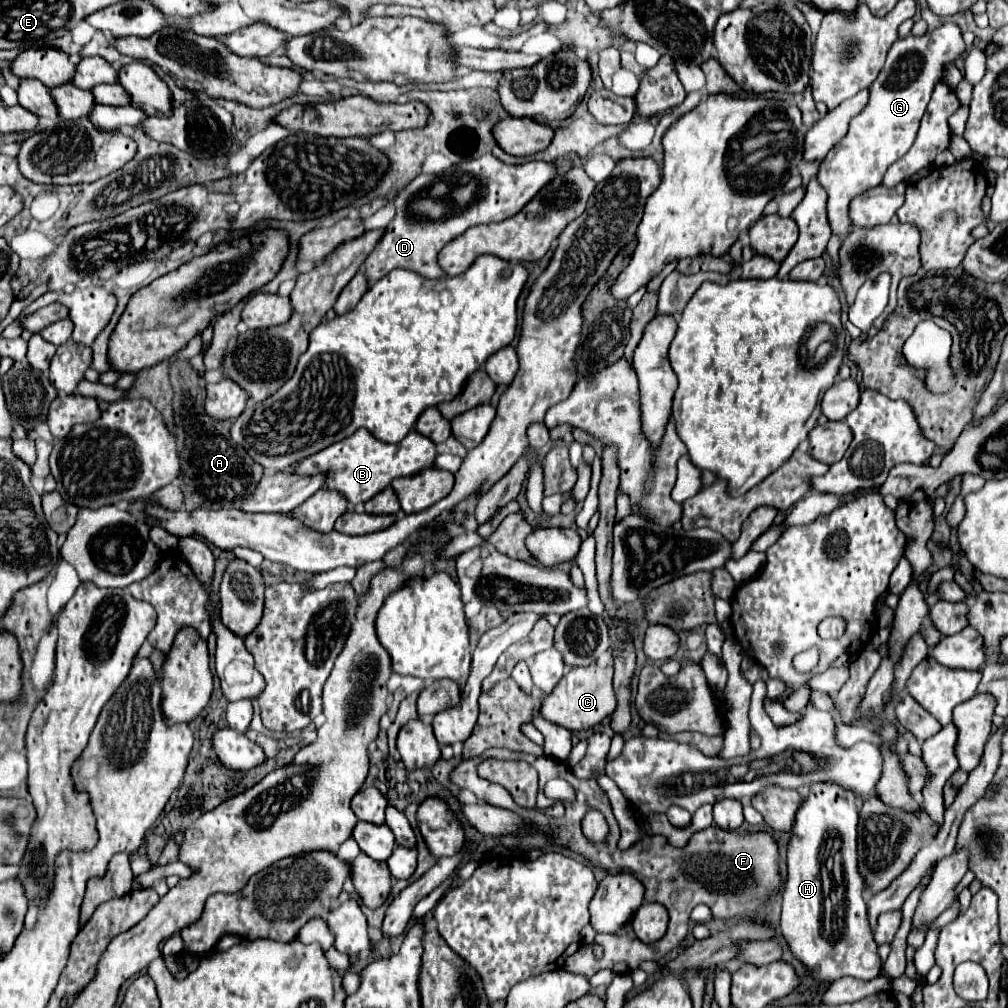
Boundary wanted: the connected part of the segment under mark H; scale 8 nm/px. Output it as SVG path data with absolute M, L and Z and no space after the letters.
M814 782L808 786L802 806L796 812L794 826L788 840L788 878L784 884L780 932L786 938L790 952L812 970L814 978L838 980L842 976L856 976L872 980L880 974L880 956L868 926L866 902L862 898L864 880L858 872L856 854L856 826L858 806L856 794L836 782Z

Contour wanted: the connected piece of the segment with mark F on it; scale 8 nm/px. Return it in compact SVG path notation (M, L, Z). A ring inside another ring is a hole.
M490 748L480 756L462 760L452 772L450 772L450 782L456 784L458 788L470 790L476 796L480 796L486 802L494 802L496 806L504 806L508 810L518 810L518 814L528 814L528 818L532 818L532 822L546 822L548 816L540 814L542 810L542 798L548 798L544 794L544 784L552 778L564 778L574 790L576 790L576 800L566 802L566 816L562 818L564 826L568 826L568 834L564 834L564 838L554 838L560 844L566 844L570 850L580 852L588 862L592 862L592 866L600 866L610 874L618 874L618 872L632 872L644 886L646 886L646 902L660 902L668 914L670 914L670 924L668 924L668 932L664 938L660 938L658 942L652 944L644 944L638 938L628 938L628 936L618 936L618 934L598 934L596 936L596 944L602 946L604 954L602 958L594 956L594 946L592 944L584 944L576 954L572 954L570 958L566 958L564 968L572 974L580 974L584 978L592 978L598 970L608 968L614 974L628 974L630 970L638 968L638 964L642 960L660 960L664 958L674 946L678 946L684 936L688 934L690 926L690 912L694 906L698 904L706 904L712 912L720 912L720 918L734 918L734 916L746 916L746 914L754 914L760 906L766 904L766 894L772 896L778 892L780 888L780 870L778 870L778 846L776 842L768 836L768 834L750 834L750 836L740 836L740 834L732 834L732 832L724 832L716 826L710 826L698 834L694 834L690 838L690 842L684 848L674 848L666 842L664 836L646 836L642 838L638 844L634 844L630 850L622 852L616 844L616 820L612 814L612 806L610 800L606 796L606 792L596 784L596 780L580 780L572 774L572 770L568 768L566 762L562 760L554 760L548 756L534 756L534 754L522 754L522 752L512 752L506 748ZM484 758L500 758L500 760L526 760L528 764L532 764L538 774L540 774L540 792L538 792L538 810L526 810L522 806L518 806L510 792L500 786L500 784L492 784L488 780L482 780L476 772L478 764ZM594 808L600 810L608 822L608 836L602 842L592 842L582 834L582 820L586 816L586 812Z

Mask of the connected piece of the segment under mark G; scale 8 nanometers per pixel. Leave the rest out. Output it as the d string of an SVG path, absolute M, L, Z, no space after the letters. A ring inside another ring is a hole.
M946 22L924 36L906 36L892 44L882 72L870 86L868 106L850 122L848 134L828 152L818 172L818 180L828 192L828 220L834 234L844 238L850 232L850 200L868 188L880 186L890 164L910 150L936 82L942 80L944 68L954 64L964 48L960 26L954 22Z

